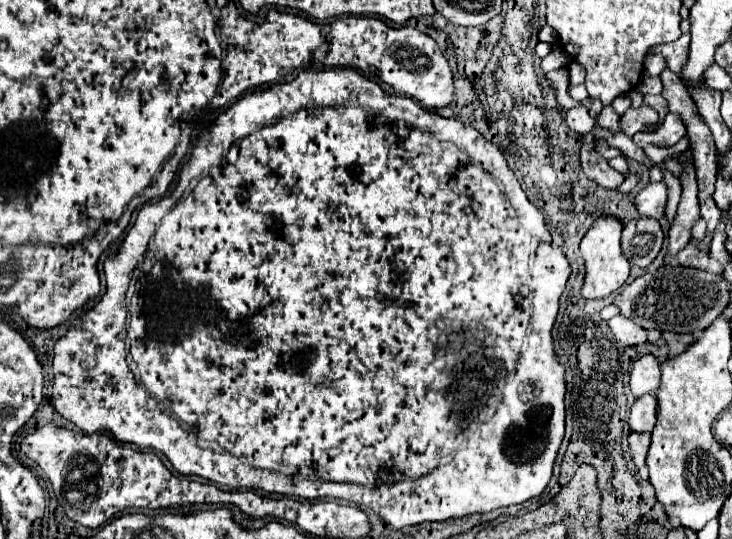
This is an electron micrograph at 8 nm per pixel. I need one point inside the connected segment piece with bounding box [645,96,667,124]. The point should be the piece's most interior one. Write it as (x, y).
(657, 102)

